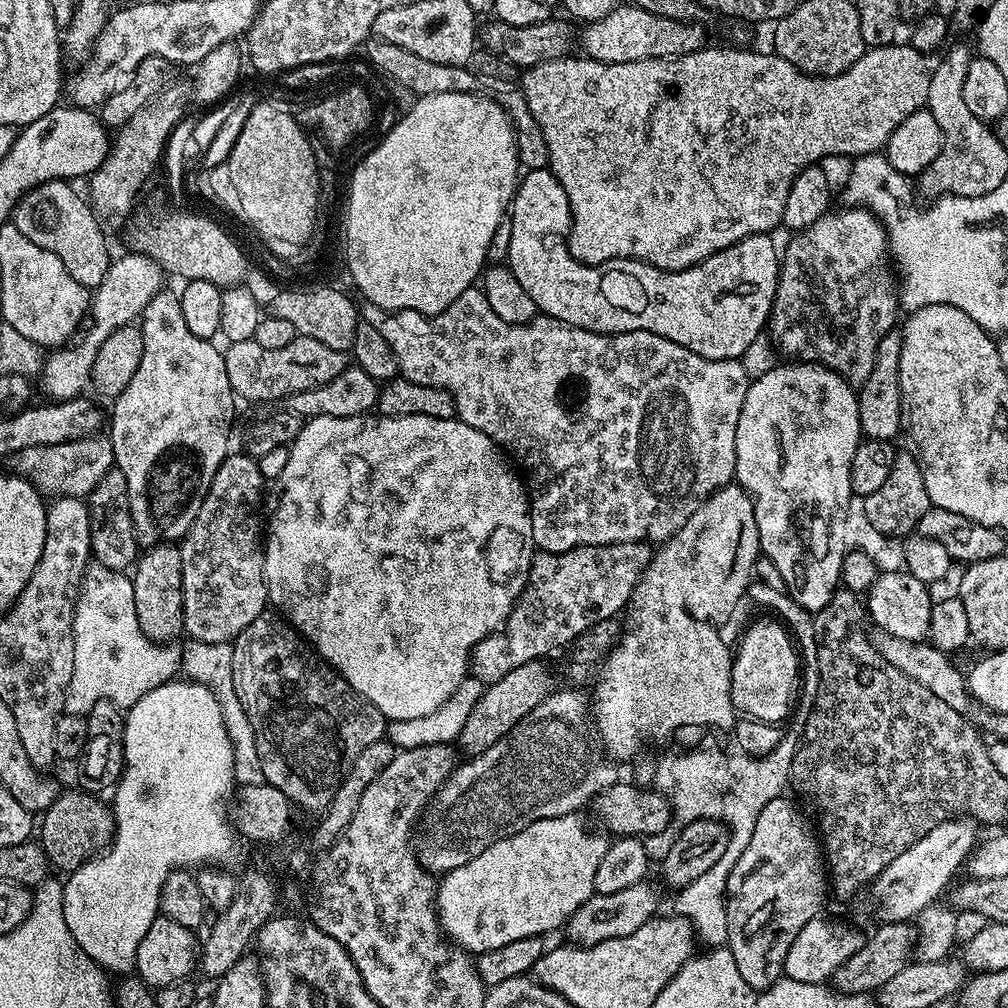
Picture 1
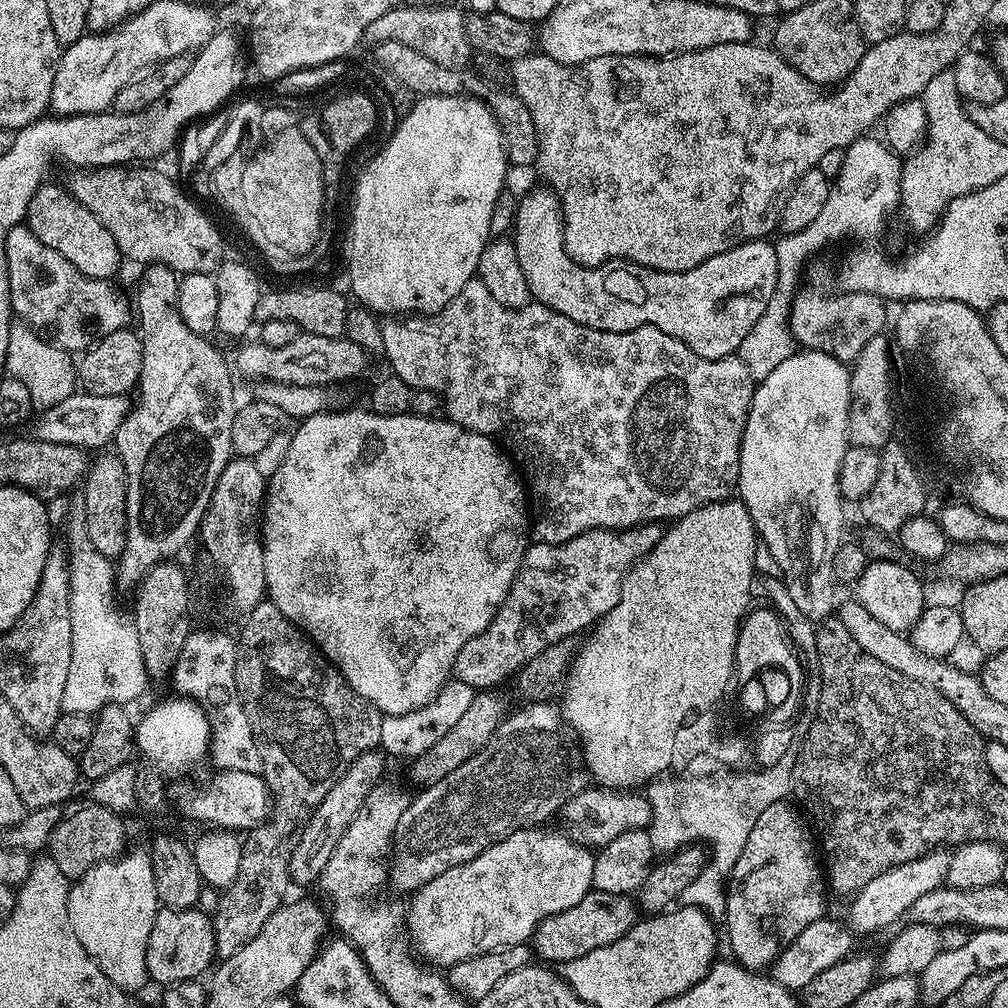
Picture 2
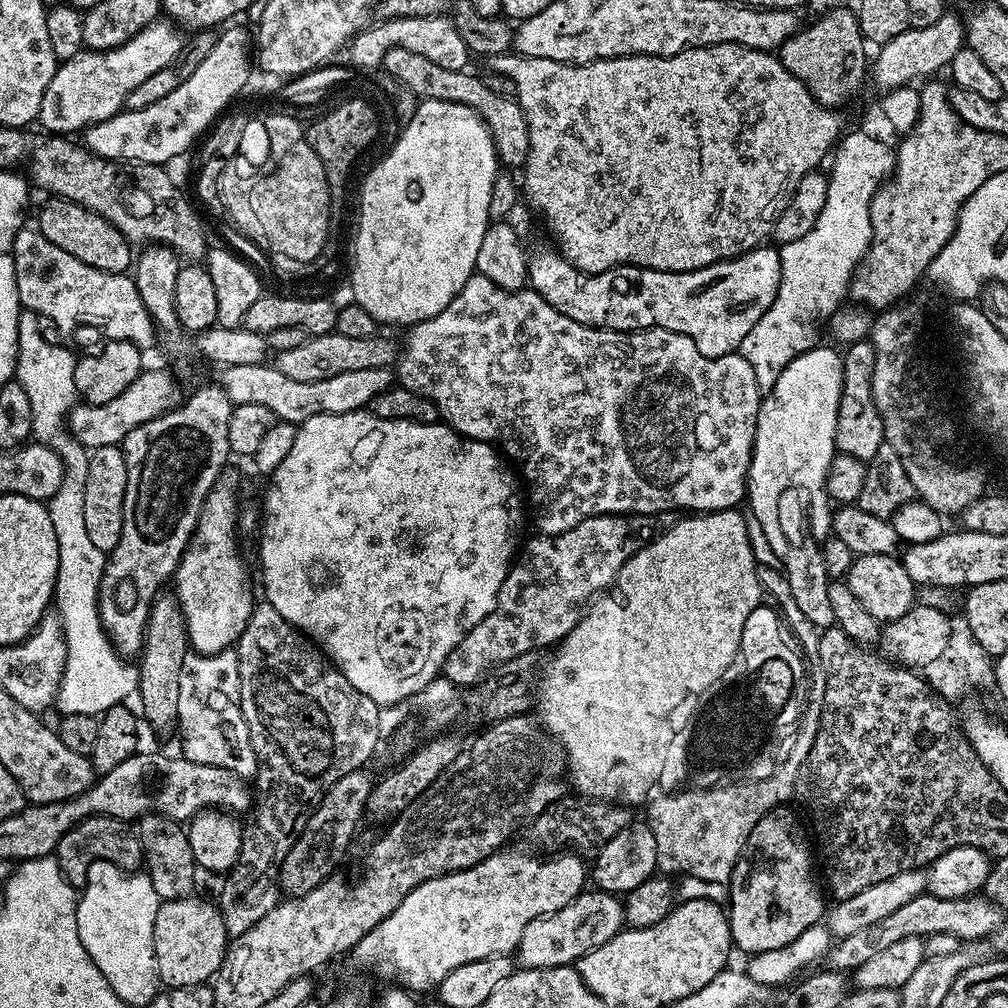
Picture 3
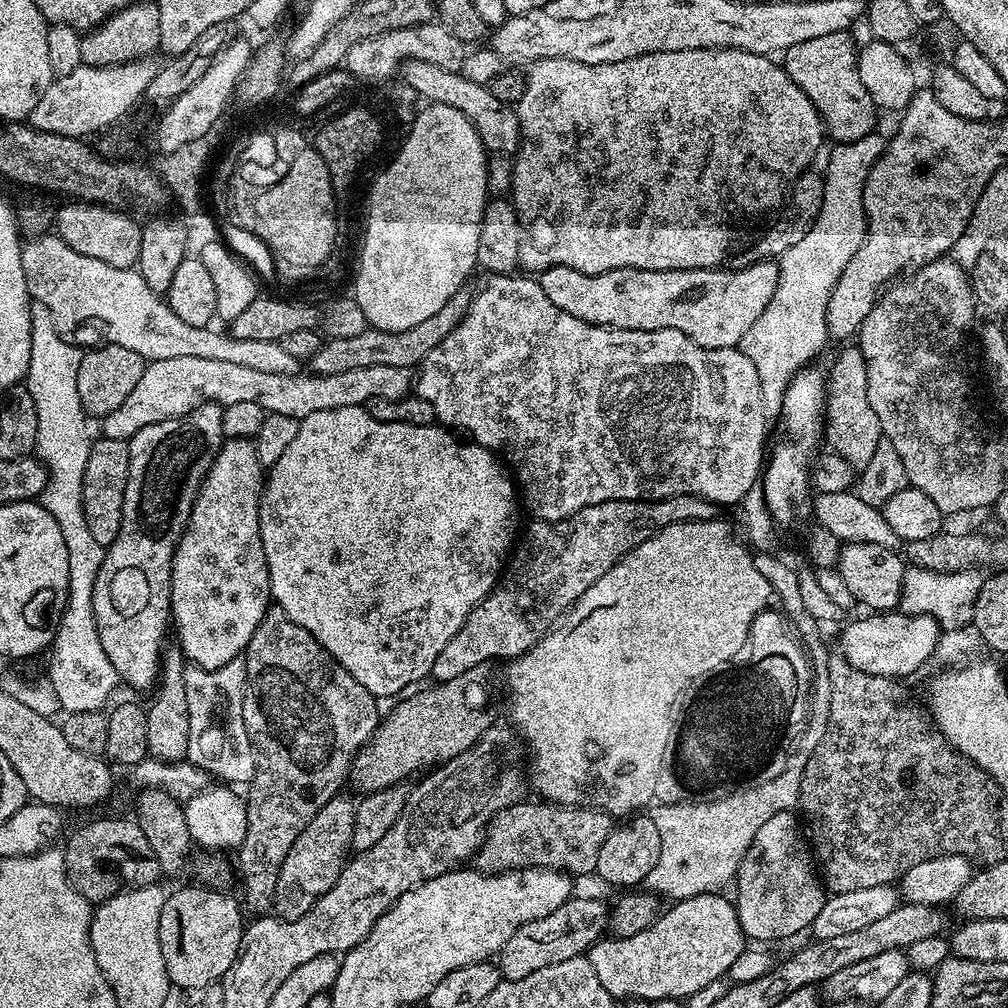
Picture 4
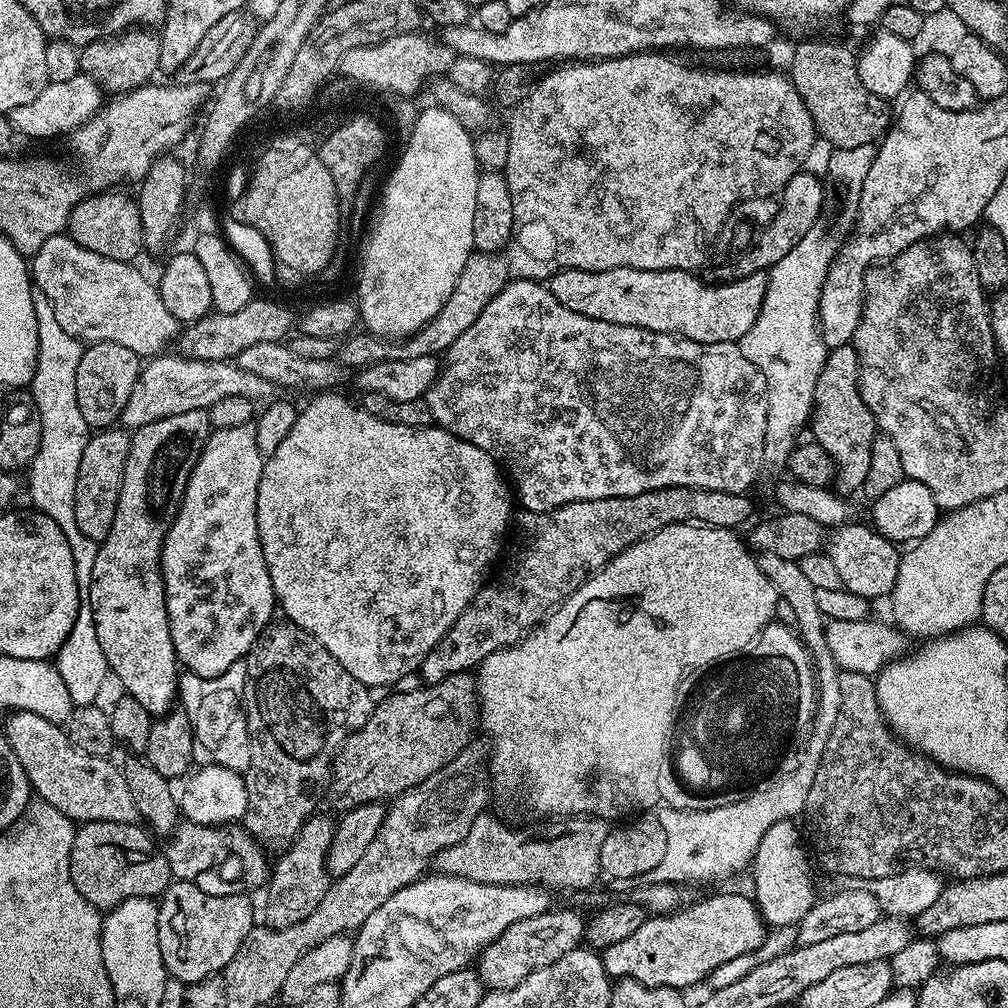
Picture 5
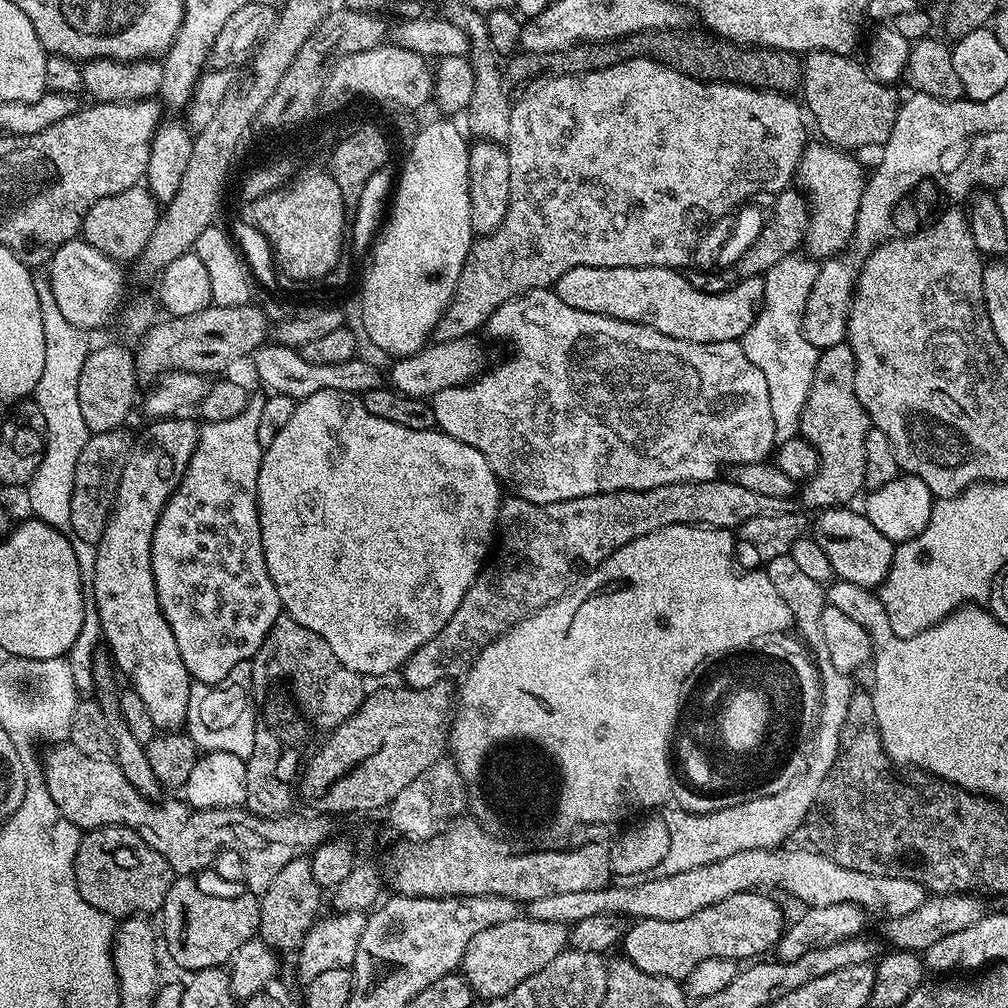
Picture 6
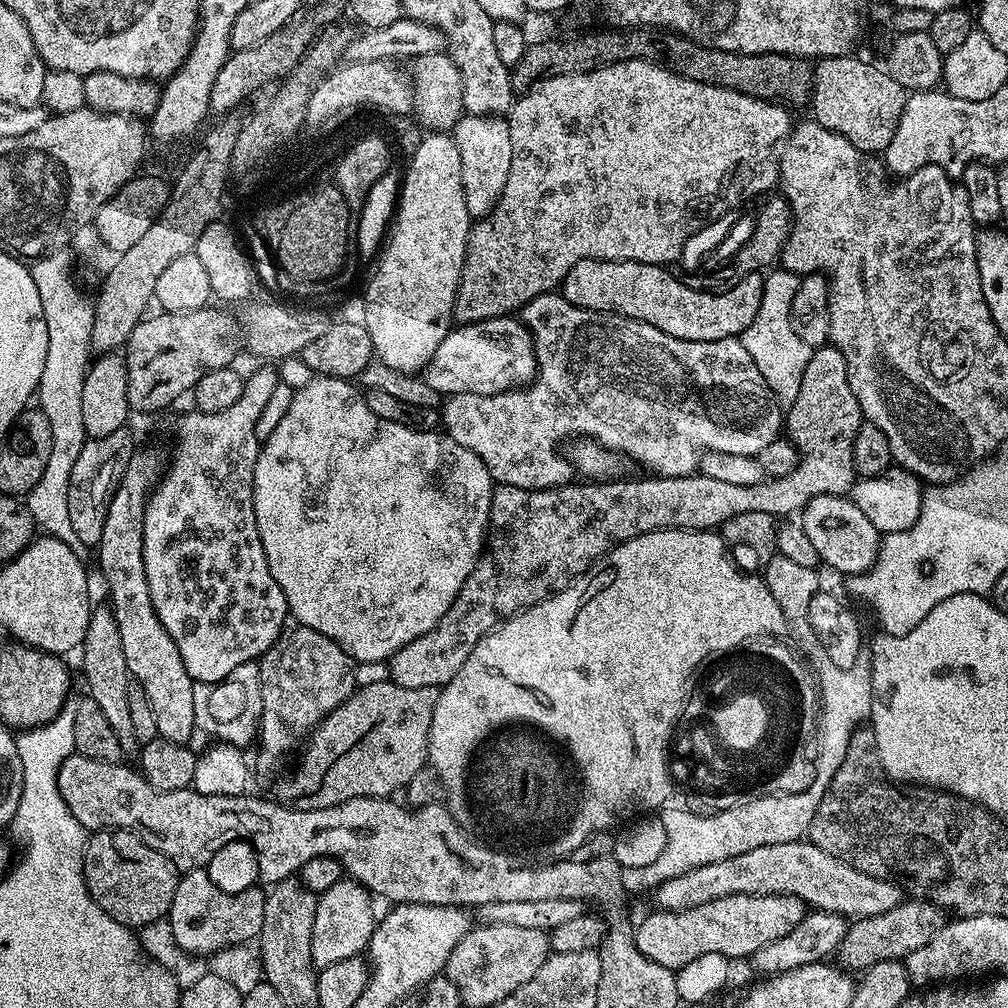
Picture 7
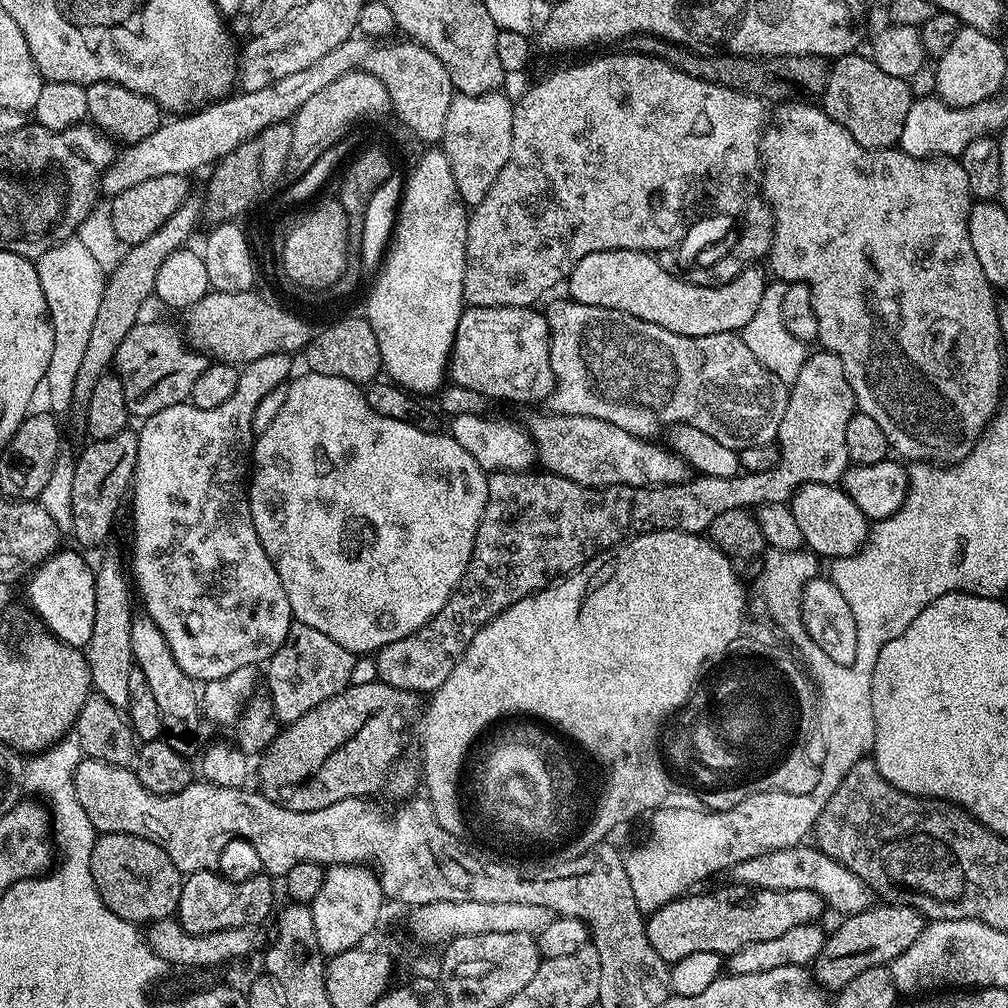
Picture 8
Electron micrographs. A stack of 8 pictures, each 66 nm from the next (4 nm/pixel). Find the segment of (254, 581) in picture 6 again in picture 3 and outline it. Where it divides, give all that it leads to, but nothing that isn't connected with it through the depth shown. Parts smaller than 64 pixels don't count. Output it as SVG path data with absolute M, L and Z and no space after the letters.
M231 470L221 472L202 506L202 514L196 523L196 530L190 538L188 549L182 554L174 577L174 585L176 584L174 595L186 618L191 651L201 652L207 656L218 654L235 645L242 630L246 630L252 610L258 603L257 597L252 597L252 576L248 573L248 564L240 557L240 552L236 549L236 523L240 520L239 492L239 474Z

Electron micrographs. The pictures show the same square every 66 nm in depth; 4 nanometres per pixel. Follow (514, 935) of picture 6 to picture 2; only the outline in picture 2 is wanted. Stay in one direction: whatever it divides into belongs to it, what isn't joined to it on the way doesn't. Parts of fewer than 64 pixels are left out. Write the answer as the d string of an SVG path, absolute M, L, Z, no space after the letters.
M593 890L585 894L582 902L570 906L570 910L562 910L542 921L532 935L530 944L535 955L544 959L541 961L552 966L562 966L567 960L582 958L582 954L598 950L598 946L610 946L610 942L618 942L622 934L635 929L637 919L638 904L631 895L606 894Z

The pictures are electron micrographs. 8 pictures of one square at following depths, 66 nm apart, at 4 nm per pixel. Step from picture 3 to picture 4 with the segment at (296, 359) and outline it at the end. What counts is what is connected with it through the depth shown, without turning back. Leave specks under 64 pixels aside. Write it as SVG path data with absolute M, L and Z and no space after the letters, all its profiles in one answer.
M464 290L456 292L454 298L450 298L446 306L442 306L442 310L438 310L438 314L433 314L431 318L426 318L426 322L410 330L387 332L369 326L354 338L325 339L311 358L311 371L317 376L325 376L342 374L342 370L358 370L362 366L402 366L409 370L415 369L424 356L436 348L438 342L442 342L442 338L446 338L446 334L450 334L450 330L458 326L458 322L462 322L468 312L470 299L469 293L466 293Z

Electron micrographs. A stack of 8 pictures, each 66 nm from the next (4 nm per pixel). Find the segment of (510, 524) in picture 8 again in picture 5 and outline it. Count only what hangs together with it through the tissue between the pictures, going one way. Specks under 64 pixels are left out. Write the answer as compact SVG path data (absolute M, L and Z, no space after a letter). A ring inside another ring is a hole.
M851 344L831 349L814 390L810 436L830 454L830 458L834 458L834 488L839 495L848 498L851 492L859 493L863 489L866 473L870 470L870 446L874 446L877 434L874 414L870 414L860 393L860 363L856 349ZM674 486L662 490L650 490L646 494L570 502L566 506L558 506L549 512L517 511L514 516L514 531L510 536L512 553L508 556L508 565L501 570L500 576L493 575L483 588L477 590L476 596L466 606L466 610L458 614L454 626L446 630L440 644L434 646L430 654L426 654L426 658L418 669L418 676L421 676L424 684L437 684L450 678L450 674L479 669L487 656L508 648L511 644L517 644L532 629L543 624L553 609L563 604L566 598L570 598L574 590L584 585L599 568L608 565L618 553L666 526L707 524L710 528L736 530L739 529L739 524L746 523L747 525L753 519L751 518L752 500L750 497L751 495L739 492L719 492L718 490L707 492L705 488Z

